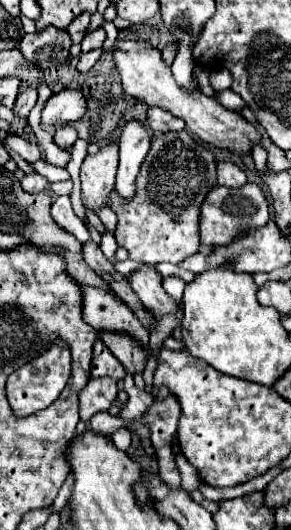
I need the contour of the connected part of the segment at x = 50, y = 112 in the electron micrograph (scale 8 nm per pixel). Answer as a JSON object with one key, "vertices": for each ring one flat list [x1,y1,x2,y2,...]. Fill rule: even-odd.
{"vertices":[[61,90,55,92,41,112,43,126,63,126,77,122,85,112,85,98,77,90]]}

